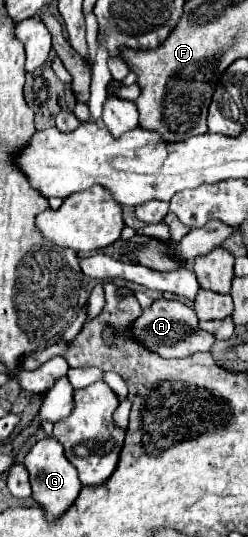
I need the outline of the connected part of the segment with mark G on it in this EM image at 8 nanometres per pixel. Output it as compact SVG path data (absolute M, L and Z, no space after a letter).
M45 438L45 440L39 440L35 446L31 446L29 454L23 460L23 466L27 468L29 478L31 478L33 498L45 508L49 520L59 518L75 502L75 498L81 492L81 482L77 478L77 470L73 468L71 462L67 462L61 442L57 442L55 438Z

